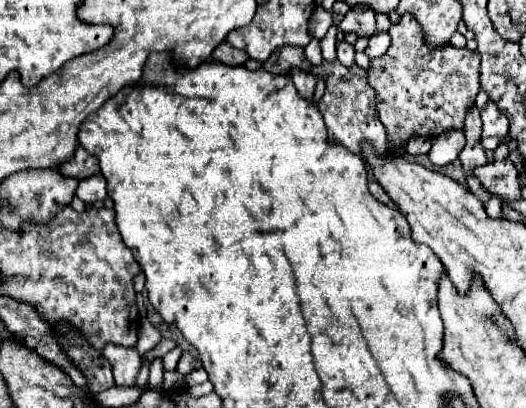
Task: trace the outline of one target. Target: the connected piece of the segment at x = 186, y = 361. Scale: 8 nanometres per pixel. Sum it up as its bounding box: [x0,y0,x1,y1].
[177,352,201,376]

